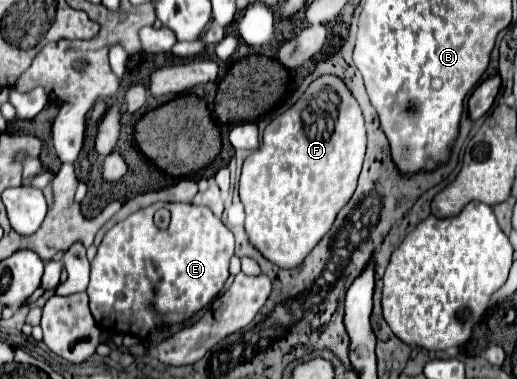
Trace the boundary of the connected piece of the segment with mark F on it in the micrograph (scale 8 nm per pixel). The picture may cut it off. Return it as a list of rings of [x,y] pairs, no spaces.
[[[317,78],[295,106],[291,106],[265,128],[261,146],[245,158],[239,182],[239,198],[247,214],[245,232],[251,246],[257,248],[265,260],[277,264],[279,268],[297,268],[327,234],[339,210],[353,196],[363,156],[365,126],[357,100],[351,96],[351,92],[347,92],[339,78]]]

